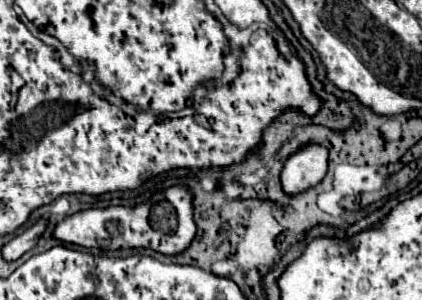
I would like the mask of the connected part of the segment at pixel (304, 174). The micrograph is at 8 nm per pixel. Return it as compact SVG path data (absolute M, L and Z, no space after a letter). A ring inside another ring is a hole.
M305 145L299 153L291 155L281 171L281 187L285 195L299 195L311 187L315 187L327 173L327 149L321 145Z

